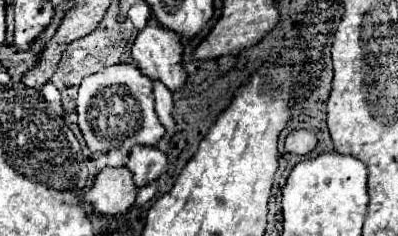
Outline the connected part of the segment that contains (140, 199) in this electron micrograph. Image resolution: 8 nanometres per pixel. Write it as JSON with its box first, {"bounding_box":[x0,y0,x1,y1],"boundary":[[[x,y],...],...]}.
{"bounding_box":[135,182,157,206],"boundary":[[[151,182],[151,184],[143,186],[139,190],[139,196],[137,196],[137,204],[135,206],[143,206],[145,202],[149,202],[155,196],[155,192],[157,192],[157,182]]]}

